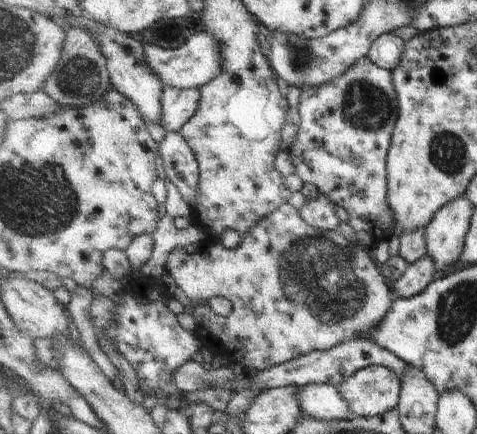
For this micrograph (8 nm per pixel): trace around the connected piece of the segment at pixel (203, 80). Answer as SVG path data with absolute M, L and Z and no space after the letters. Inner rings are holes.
M202 28L198 33L188 38L179 48L163 48L156 45L143 45L143 60L147 62L155 74L163 81L163 87L173 87L182 90L200 89L212 83L222 72L225 61L221 58L221 44L217 42L212 32ZM202 31L202 33L200 33Z

